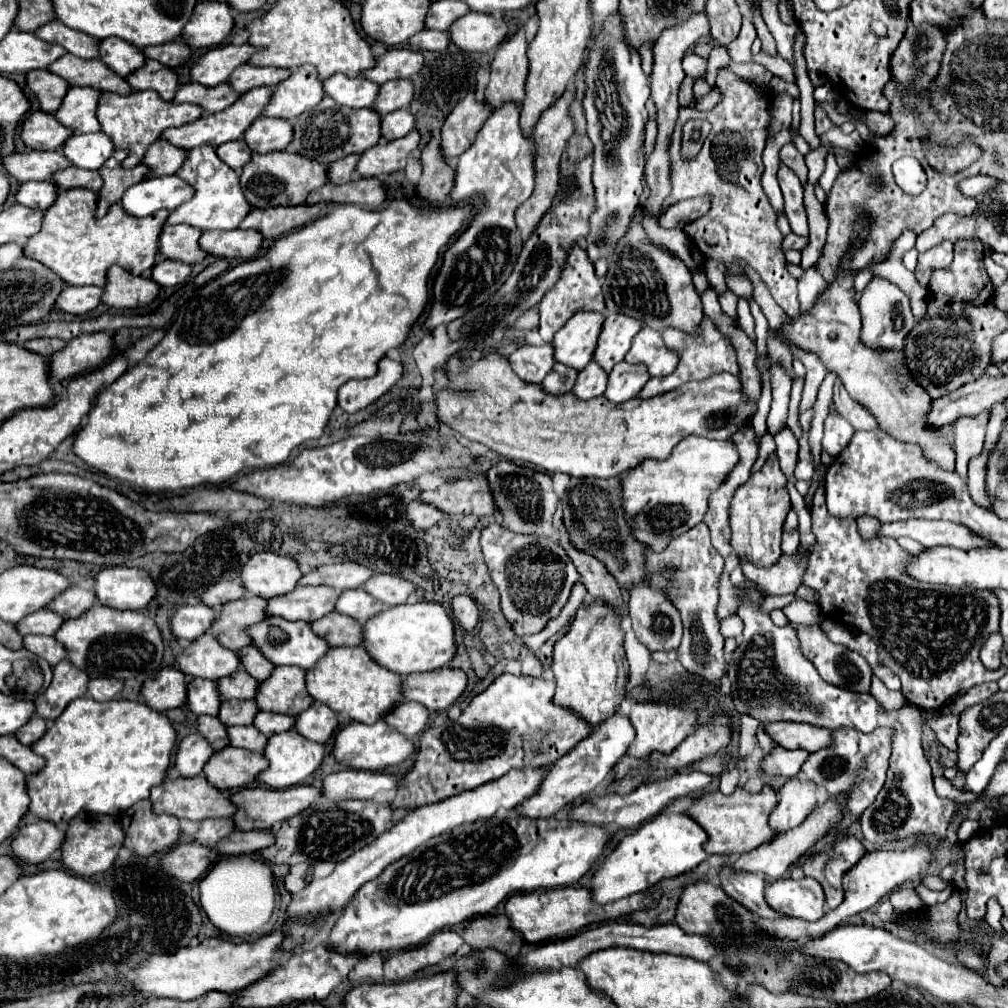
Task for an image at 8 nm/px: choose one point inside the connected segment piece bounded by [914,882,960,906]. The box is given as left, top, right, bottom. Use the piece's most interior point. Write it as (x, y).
(929, 897)

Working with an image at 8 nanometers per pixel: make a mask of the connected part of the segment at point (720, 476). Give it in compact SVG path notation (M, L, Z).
M702 436L684 438L668 460L646 460L622 478L622 500L634 536L648 544L654 552L662 552L666 544L682 532L702 522L708 510L710 492L730 476L740 456L730 440L706 440Z

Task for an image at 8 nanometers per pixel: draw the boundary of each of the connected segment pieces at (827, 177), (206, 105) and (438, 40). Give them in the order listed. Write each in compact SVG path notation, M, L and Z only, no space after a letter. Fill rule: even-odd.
M829 144L829 153L826 158L825 170L819 180L819 185L826 193L826 198L828 198L829 196L830 190L834 184L836 177L841 172L841 169L837 165L833 151L834 146Z
M188 82L176 90L174 104L188 102L188 104L200 106L204 112L220 112L226 106L230 106L238 96L240 94L236 94L228 84L218 84L214 88L206 88L206 86Z
M420 30L418 34L414 34L410 40L408 40L408 46L412 50L444 50L448 46L450 38L448 38L448 32L434 32L434 30Z

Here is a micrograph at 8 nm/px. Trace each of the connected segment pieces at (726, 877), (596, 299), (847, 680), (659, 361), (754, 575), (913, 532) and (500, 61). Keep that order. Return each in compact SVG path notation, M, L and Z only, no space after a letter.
M726 866L722 872L722 888L730 898L734 898L760 918L768 920L786 918L786 914L780 914L768 906L764 896L764 884L766 882L758 878L758 874L738 874L738 878L734 878L734 874L730 874L730 866Z
M574 246L574 250L570 250L570 258L566 264L566 270L562 270L562 278L558 280L558 286L554 286L554 290L550 290L550 294L546 294L546 298L542 298L542 302L538 304L538 312L540 312L540 336L544 342L552 342L552 336L566 324L566 320L570 316L574 316L580 310L604 310L604 298L602 298L602 290L600 290L600 280L594 274L594 264L590 262L588 254L584 248Z
M798 626L798 638L800 638L800 648L802 654L816 666L818 674L822 676L822 680L826 680L832 686L850 690L850 692L860 692L860 694L868 694L870 692L870 678L872 678L872 670L868 666L868 662L860 656L854 654L852 650L848 650L846 646L840 644L832 644L826 634L818 628L818 626Z
M644 326L640 334L632 340L632 348L626 354L626 362L642 362L648 366L650 376L666 376L676 370L680 354L676 350L670 350L662 334L650 326Z
M798 554L782 556L772 568L756 568L748 562L740 562L740 566L756 588L766 590L768 594L794 594L802 584L806 558L798 560Z
M902 520L902 522L890 522L882 526L880 536L900 538L908 536L912 540L918 540L922 546L954 546L960 550L972 550L972 548L994 548L996 544L990 538L984 538L980 534L972 534L962 524L946 522L946 520Z
M520 28L496 50L496 56L492 60L490 82L486 88L486 102L492 104L494 108L502 106L508 100L514 102L524 100L524 84L530 64L526 48L528 42L524 36L524 28Z

